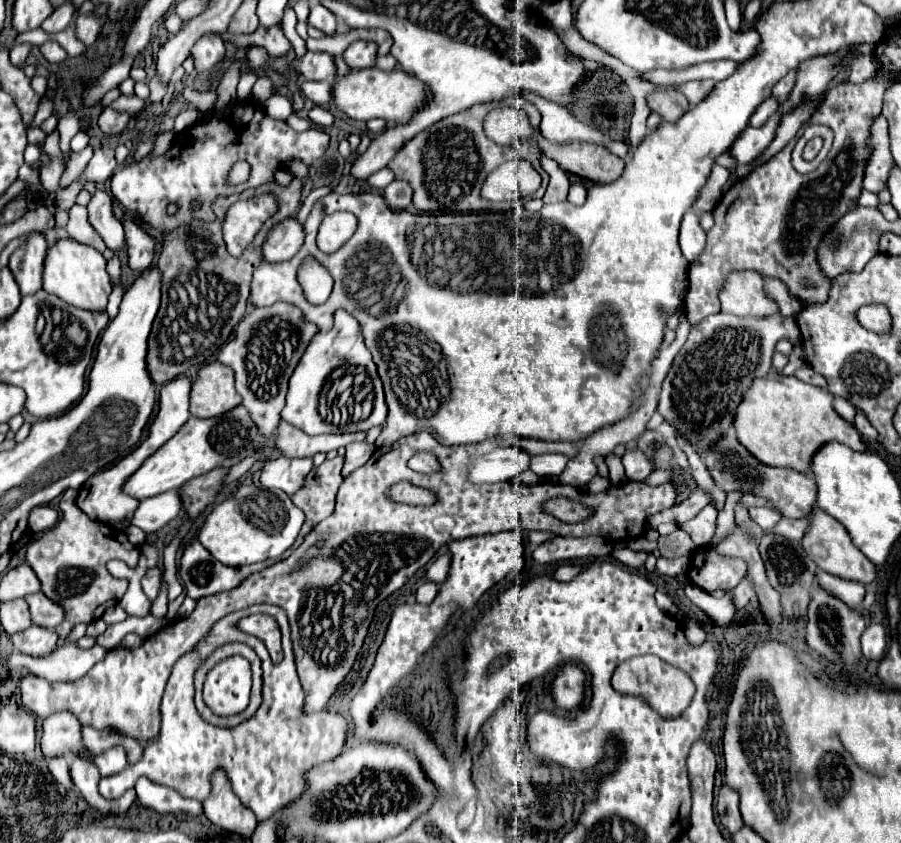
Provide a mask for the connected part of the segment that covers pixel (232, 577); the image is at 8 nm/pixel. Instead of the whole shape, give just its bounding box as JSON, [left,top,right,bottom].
[178,538,266,600]

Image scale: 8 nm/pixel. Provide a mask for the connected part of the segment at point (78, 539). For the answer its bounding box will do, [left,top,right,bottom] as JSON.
[26,490,138,638]

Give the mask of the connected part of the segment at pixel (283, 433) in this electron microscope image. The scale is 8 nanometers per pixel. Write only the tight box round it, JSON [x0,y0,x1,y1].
[276,420,366,458]

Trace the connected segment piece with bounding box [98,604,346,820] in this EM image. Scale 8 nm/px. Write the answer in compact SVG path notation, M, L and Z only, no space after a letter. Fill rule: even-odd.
M256 604L246 610L232 612L224 616L211 628L206 642L198 648L198 652L186 654L182 662L176 662L166 684L166 692L162 698L160 714L162 714L162 728L158 738L154 738L148 746L144 746L142 758L124 768L122 772L102 778L100 780L100 794L106 799L116 799L124 794L140 776L148 780L168 786L182 794L184 798L196 798L201 802L210 792L210 772L216 768L224 768L234 794L240 798L244 806L248 806L258 820L270 818L276 810L286 806L292 798L297 798L304 792L304 774L308 768L320 762L328 762L342 752L346 742L346 720L338 714L312 714L304 716L300 706L304 702L304 692L296 676L296 668L288 668L288 674L282 676L282 661L272 664L268 650L260 640L248 636L246 632L236 632L232 624L244 616L268 612L274 616L282 634L282 626L290 626L286 612L280 606L272 604ZM224 642L244 642L256 650L262 660L264 670L264 700L262 706L256 710L252 718L258 721L246 720L238 728L218 728L200 718L194 706L194 670L200 660L204 660L216 646Z

